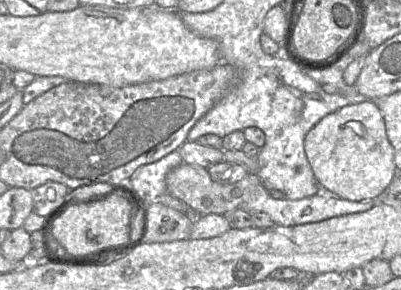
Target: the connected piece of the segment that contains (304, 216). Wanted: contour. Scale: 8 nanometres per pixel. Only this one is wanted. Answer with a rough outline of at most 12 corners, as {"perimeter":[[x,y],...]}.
{"perimeter":[[263,185],[241,208],[296,226],[366,212],[378,200],[354,202],[324,192],[274,199]]}

